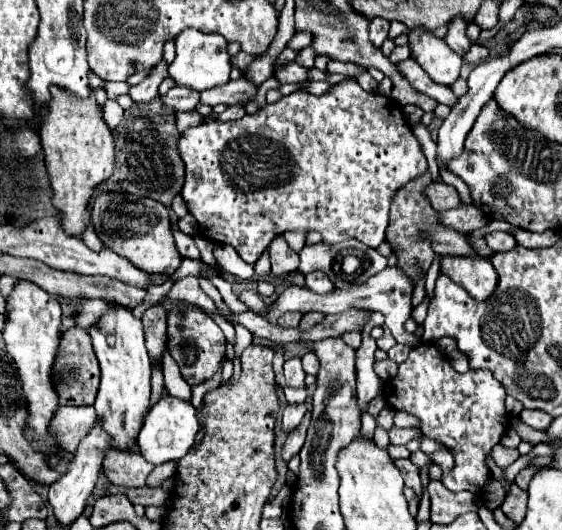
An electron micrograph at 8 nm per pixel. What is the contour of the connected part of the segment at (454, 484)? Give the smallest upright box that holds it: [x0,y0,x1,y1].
[383,343,509,495]

